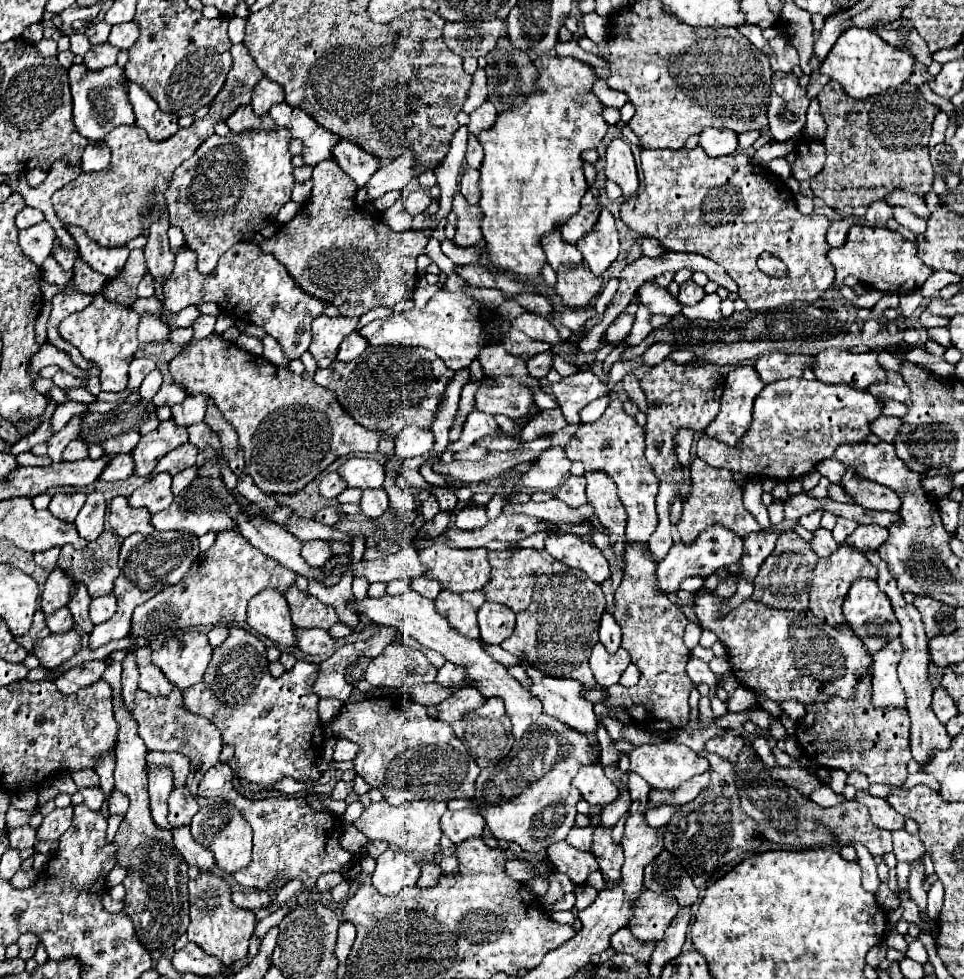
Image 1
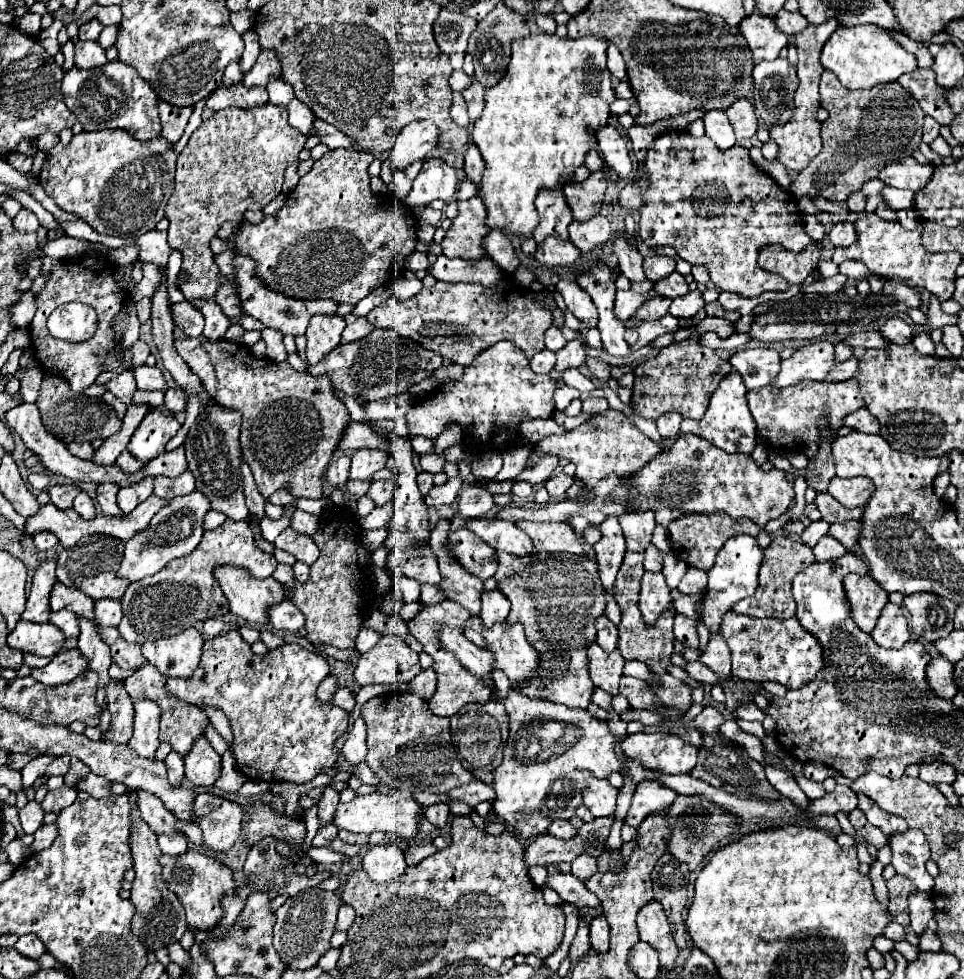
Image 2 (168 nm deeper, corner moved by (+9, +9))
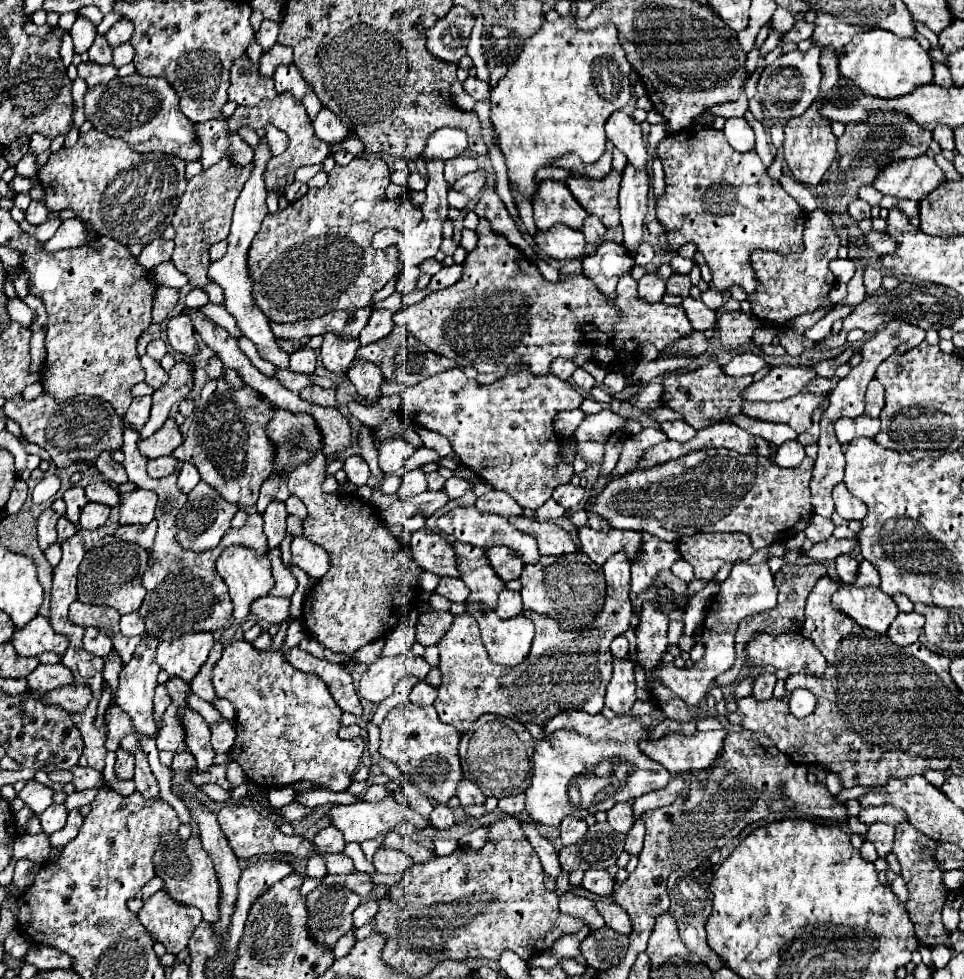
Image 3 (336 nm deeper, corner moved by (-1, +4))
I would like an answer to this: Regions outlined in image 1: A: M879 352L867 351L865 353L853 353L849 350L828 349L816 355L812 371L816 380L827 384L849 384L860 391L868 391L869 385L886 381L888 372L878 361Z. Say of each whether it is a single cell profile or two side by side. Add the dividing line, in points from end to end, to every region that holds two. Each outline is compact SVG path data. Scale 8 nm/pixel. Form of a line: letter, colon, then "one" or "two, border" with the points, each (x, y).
A: one

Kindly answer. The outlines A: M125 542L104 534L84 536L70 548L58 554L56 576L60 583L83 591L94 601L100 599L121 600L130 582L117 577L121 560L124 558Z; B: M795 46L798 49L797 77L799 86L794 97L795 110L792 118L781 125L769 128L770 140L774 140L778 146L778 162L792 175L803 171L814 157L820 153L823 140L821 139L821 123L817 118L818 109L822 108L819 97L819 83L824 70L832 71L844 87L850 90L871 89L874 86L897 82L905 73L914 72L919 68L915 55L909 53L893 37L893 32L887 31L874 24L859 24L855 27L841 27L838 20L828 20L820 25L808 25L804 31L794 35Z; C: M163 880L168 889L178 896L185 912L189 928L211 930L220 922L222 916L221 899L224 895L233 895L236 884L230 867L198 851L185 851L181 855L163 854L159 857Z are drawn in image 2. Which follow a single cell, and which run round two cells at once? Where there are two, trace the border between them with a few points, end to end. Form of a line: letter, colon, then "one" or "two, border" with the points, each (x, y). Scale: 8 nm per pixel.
A: one
B: two, border (839, 26), (825, 41), (820, 52), (820, 62), (825, 69)
C: one

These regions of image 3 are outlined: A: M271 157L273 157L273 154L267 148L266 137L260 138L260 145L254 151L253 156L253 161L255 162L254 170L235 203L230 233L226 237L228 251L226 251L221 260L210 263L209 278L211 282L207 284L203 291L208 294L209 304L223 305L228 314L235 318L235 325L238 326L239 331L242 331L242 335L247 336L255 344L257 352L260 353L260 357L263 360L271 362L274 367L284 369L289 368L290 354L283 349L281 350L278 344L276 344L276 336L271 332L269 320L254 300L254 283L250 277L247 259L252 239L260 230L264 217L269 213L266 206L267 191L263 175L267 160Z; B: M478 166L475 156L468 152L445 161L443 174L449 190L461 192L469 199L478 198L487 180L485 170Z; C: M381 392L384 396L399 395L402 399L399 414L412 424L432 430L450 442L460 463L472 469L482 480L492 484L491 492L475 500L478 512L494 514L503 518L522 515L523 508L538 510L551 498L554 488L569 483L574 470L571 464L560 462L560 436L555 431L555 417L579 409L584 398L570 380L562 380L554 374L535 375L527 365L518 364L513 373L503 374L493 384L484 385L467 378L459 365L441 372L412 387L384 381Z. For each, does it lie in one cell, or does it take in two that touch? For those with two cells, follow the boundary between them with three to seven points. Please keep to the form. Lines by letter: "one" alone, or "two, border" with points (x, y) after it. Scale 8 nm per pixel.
A: two, border (211, 281), (216, 283), (223, 291), (223, 304)
B: two, border (478, 169), (459, 176), (449, 185)
C: two, border (493, 489), (504, 491), (522, 508)

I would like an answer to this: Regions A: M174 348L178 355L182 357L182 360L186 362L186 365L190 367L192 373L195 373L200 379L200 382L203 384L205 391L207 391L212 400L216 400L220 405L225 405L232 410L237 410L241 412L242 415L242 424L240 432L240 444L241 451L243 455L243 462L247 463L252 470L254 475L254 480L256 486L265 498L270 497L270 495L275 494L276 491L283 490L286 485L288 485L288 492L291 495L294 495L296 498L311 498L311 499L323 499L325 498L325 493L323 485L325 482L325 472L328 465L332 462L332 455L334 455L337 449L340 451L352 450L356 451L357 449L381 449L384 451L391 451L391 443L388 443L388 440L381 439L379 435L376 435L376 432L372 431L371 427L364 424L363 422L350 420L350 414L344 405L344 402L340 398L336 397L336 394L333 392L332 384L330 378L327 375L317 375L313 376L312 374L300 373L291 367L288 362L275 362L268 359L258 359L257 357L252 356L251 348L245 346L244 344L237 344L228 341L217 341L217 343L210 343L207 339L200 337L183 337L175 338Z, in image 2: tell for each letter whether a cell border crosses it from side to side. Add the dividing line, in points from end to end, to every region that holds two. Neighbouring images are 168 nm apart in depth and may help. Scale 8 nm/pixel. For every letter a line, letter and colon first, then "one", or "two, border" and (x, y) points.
A: two, border (349, 419), (338, 441), (337, 448)

